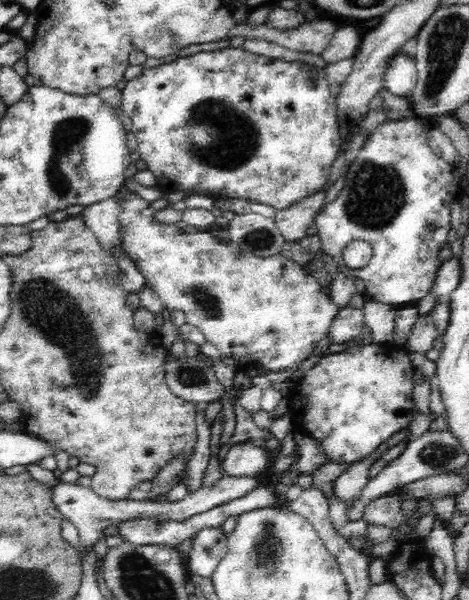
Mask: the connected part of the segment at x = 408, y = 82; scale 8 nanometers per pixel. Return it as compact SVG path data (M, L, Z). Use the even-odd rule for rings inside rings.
M394 53L385 69L385 87L388 92L409 100L417 82L416 61L404 53Z

